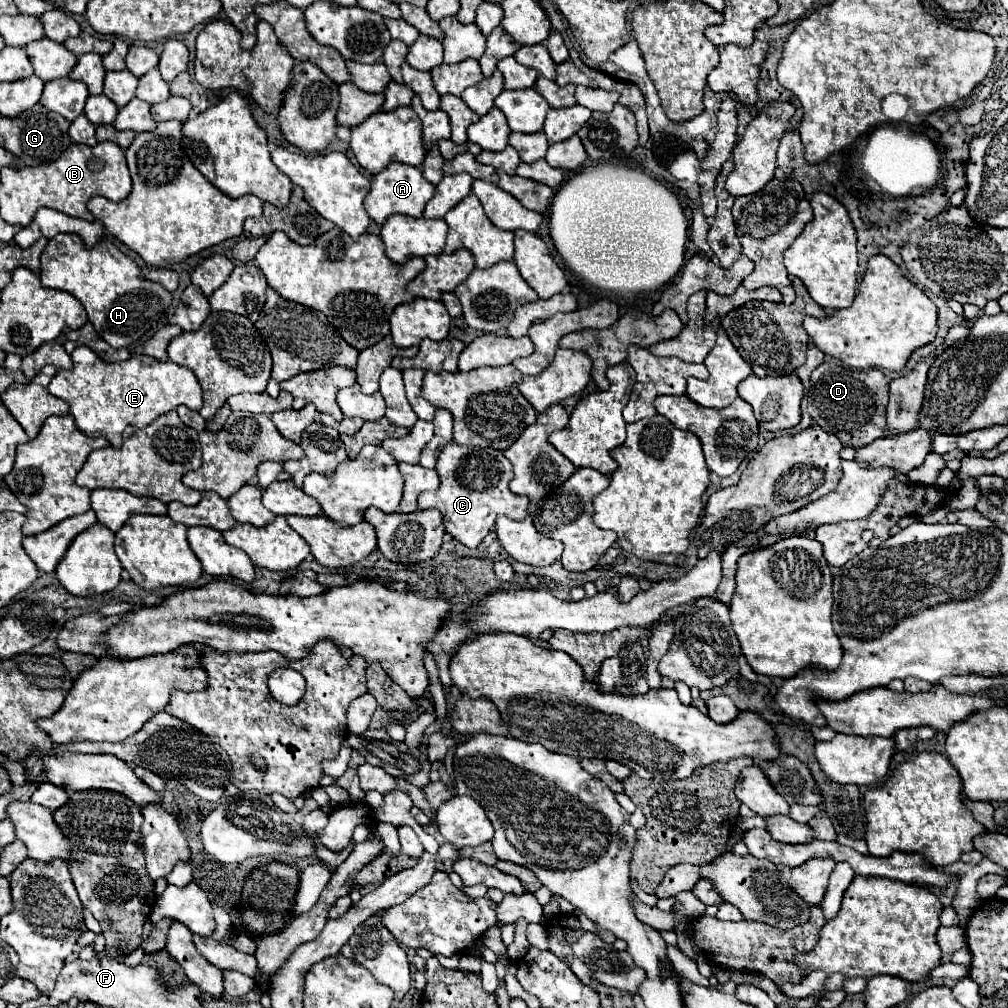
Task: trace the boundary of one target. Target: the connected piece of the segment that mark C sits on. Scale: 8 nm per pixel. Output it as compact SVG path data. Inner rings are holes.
M449 442L439 454L437 474L441 478L439 490L421 494L419 508L437 508L443 516L445 530L467 548L477 548L481 544L495 526L499 514L505 514L511 520L523 520L527 516L529 498L509 490L509 482L513 480L511 462L495 448L467 448Z

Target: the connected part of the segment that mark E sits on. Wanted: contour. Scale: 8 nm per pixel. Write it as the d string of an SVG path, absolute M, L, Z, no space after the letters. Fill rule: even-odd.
M87 346L75 348L71 360L73 368L59 370L47 390L69 404L81 432L87 436L103 436L111 446L121 446L121 434L127 426L145 428L157 416L167 414L181 404L191 410L201 410L203 398L197 378L189 368L171 360L161 362L151 356L133 354L129 360L109 366Z

